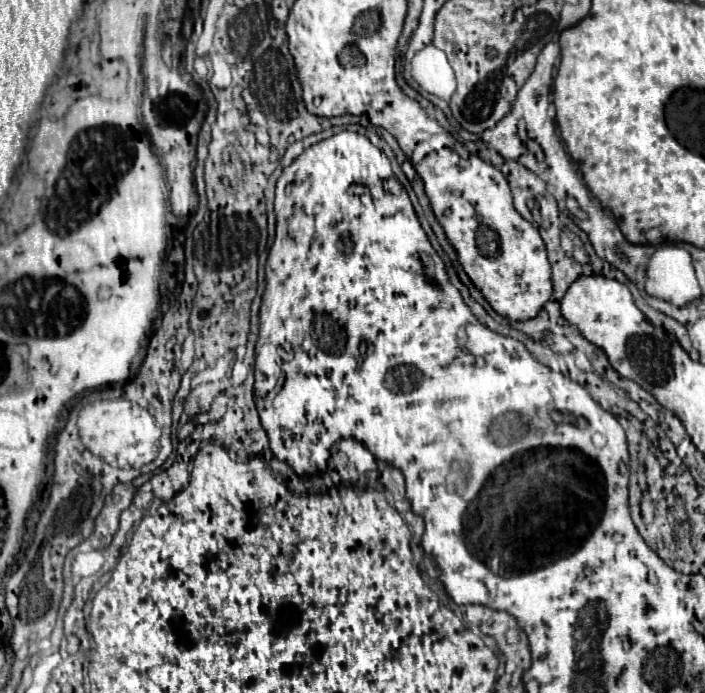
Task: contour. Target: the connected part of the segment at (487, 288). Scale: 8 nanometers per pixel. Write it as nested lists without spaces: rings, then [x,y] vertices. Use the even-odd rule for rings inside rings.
[[[456,142],[456,146],[452,148],[440,148],[426,154],[418,164],[414,164],[414,168],[424,182],[424,190],[426,196],[430,198],[436,220],[440,222],[450,244],[458,252],[458,260],[464,272],[482,292],[488,304],[498,314],[512,320],[534,318],[552,294],[552,282],[550,282],[552,270],[538,230],[514,210],[510,186],[504,174],[496,166],[490,166],[490,162],[484,162],[480,156],[470,154],[460,142]]]

